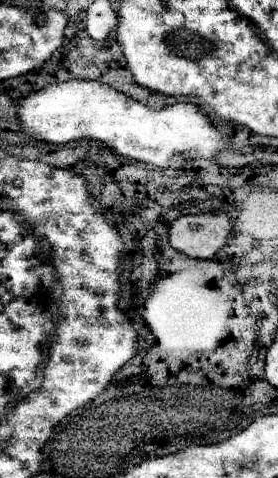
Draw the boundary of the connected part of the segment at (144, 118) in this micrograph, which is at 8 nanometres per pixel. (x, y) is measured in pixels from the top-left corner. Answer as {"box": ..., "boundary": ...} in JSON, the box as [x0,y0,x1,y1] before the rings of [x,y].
{"box":[19,79,227,169],"boundary":[[[71,79],[65,83],[57,83],[57,85],[47,85],[45,89],[27,95],[19,103],[19,121],[21,121],[23,133],[31,135],[33,139],[47,141],[47,143],[69,143],[75,139],[89,137],[89,139],[103,141],[107,147],[111,147],[119,155],[127,155],[131,159],[135,157],[137,161],[145,161],[145,163],[157,165],[161,169],[165,169],[165,167],[183,169],[183,167],[187,167],[189,159],[217,157],[227,147],[227,141],[223,139],[221,131],[193,103],[175,103],[171,107],[151,109],[151,107],[145,107],[139,101],[133,101],[127,95],[111,89],[109,85],[103,85],[97,81],[83,81],[83,79]]]}

